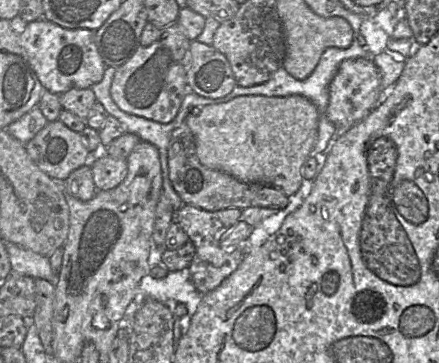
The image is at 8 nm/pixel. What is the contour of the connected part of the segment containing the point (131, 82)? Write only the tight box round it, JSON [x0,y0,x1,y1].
[110,22,192,123]

